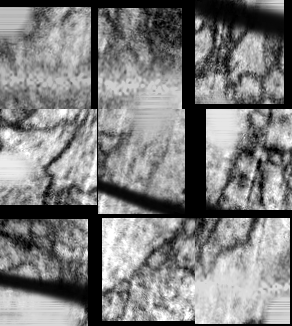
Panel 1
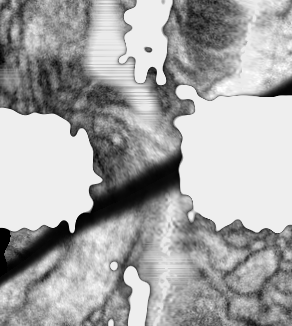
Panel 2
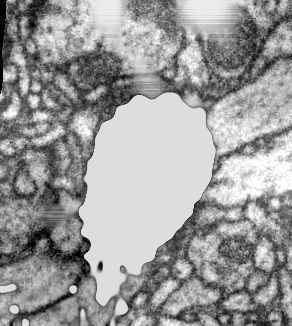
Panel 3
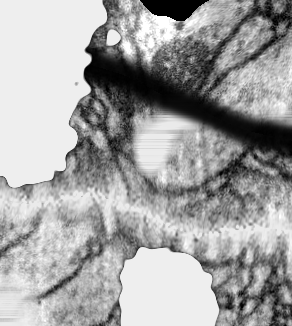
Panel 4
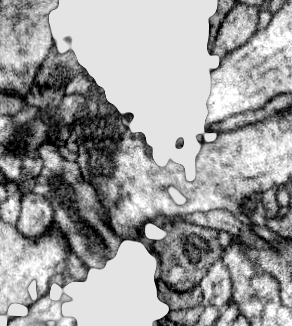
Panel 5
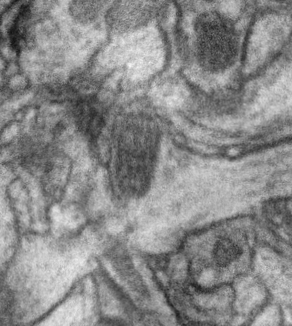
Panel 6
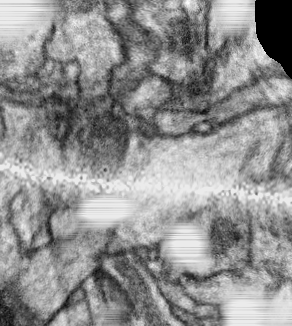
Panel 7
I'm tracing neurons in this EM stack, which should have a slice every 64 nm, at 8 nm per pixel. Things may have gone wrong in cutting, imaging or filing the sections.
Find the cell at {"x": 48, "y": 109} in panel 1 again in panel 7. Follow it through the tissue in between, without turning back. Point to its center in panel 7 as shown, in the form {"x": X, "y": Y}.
{"x": 64, "y": 222}

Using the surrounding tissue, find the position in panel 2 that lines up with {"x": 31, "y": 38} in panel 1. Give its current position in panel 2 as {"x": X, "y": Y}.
{"x": 75, "y": 36}

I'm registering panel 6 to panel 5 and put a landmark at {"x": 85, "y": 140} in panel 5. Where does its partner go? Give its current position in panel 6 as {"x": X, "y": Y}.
{"x": 117, "y": 138}

